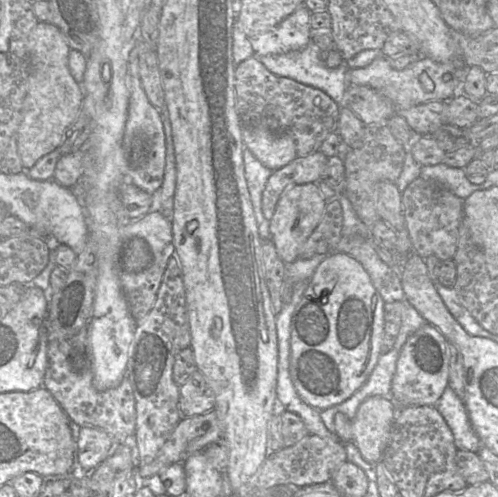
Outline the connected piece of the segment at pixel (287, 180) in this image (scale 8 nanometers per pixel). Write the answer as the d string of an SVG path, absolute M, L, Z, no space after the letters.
M319 150L305 157L296 157L289 164L273 171L262 194L262 212L265 219L270 222L286 189L293 185L318 183L328 159Z

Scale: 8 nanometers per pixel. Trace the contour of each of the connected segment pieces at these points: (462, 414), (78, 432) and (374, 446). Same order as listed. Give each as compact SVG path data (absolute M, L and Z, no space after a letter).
M449 386L437 402L436 409L451 429L457 450L477 453L482 442L470 423L463 401Z
M72 425L77 443L77 462L81 470L92 472L114 453L114 439L106 432Z
M373 396L364 400L352 421L352 441L361 456L375 465L387 447L397 405L390 397Z

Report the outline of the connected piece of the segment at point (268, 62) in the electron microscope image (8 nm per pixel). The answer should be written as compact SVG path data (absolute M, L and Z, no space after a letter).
M309 43L307 46L300 50L290 51L284 54L270 54L259 55L254 52L253 57L260 61L270 72L277 76L291 78L302 84L318 88L329 95L336 103L342 106L345 105L345 91L348 88L348 70L364 68L368 66L374 59L381 54L381 50L378 49L366 49L355 55L347 62L343 62L336 68L327 68L322 65L320 60L321 50L313 43Z

